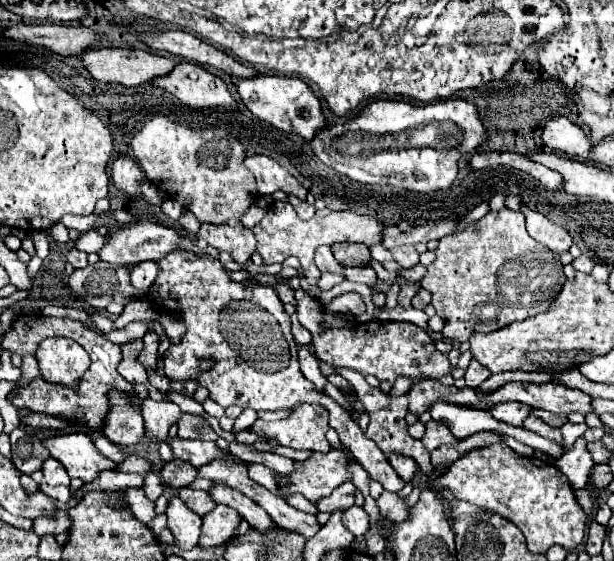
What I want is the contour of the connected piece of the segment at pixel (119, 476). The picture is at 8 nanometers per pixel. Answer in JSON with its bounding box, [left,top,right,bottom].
[73,470,141,498]

